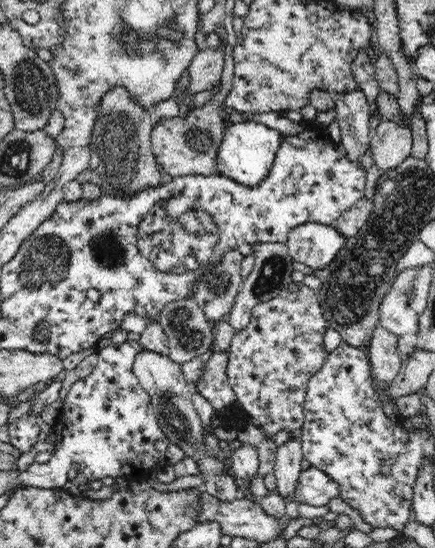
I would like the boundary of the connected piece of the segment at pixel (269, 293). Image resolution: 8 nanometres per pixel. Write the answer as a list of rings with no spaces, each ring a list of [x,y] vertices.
[[[254,242],[250,245],[255,264],[249,276],[244,280],[244,288],[242,288],[242,292],[239,292],[228,318],[230,325],[234,327],[235,333],[247,327],[252,308],[256,304],[275,298],[294,282],[292,280],[292,273],[295,271],[292,267],[294,260],[288,254],[285,243]]]

